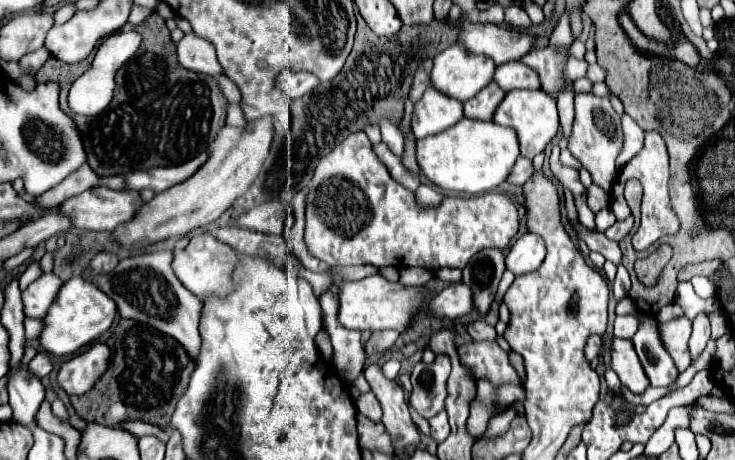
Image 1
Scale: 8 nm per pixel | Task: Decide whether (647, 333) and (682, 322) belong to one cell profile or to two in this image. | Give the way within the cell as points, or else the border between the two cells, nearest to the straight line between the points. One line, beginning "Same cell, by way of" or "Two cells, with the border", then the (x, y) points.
Two cells, with the border (657, 322), (664, 350), (667, 350), (668, 354), (672, 357), (679, 373)

